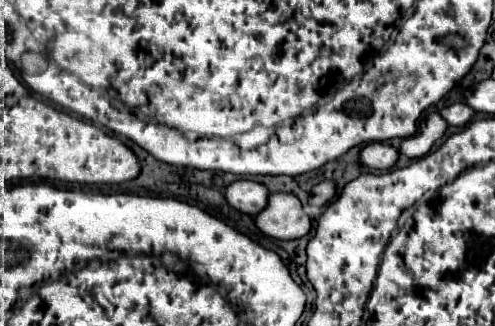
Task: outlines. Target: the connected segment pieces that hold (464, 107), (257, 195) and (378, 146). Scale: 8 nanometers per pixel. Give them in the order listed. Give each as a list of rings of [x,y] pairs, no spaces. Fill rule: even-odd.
[[[452,104],[444,110],[440,110],[440,116],[450,126],[466,126],[474,118],[474,110],[468,104]]]
[[[238,180],[232,182],[226,190],[226,200],[232,208],[244,212],[244,214],[260,214],[262,208],[266,208],[268,202],[268,188],[260,182],[252,182],[252,180]]]
[[[374,142],[362,148],[360,152],[360,162],[368,168],[374,170],[390,170],[396,160],[398,160],[398,150],[392,144],[382,144],[382,142]]]

